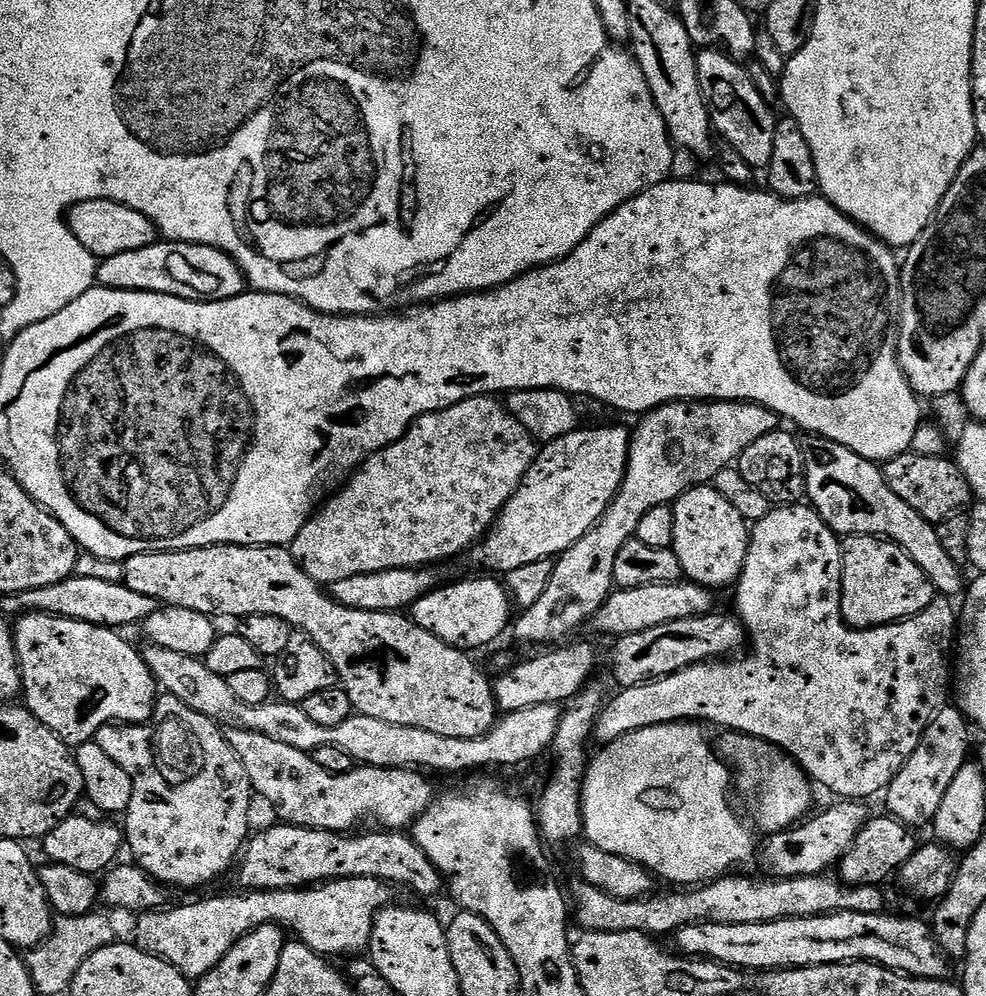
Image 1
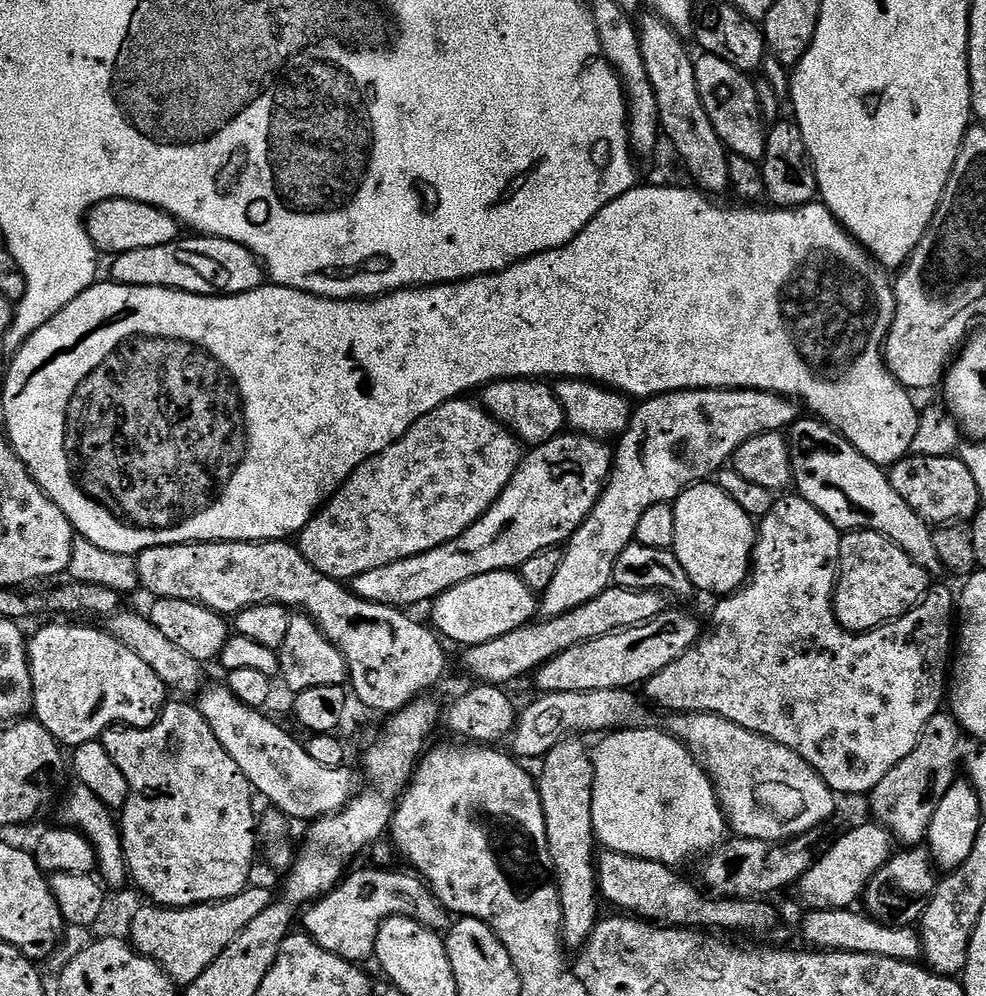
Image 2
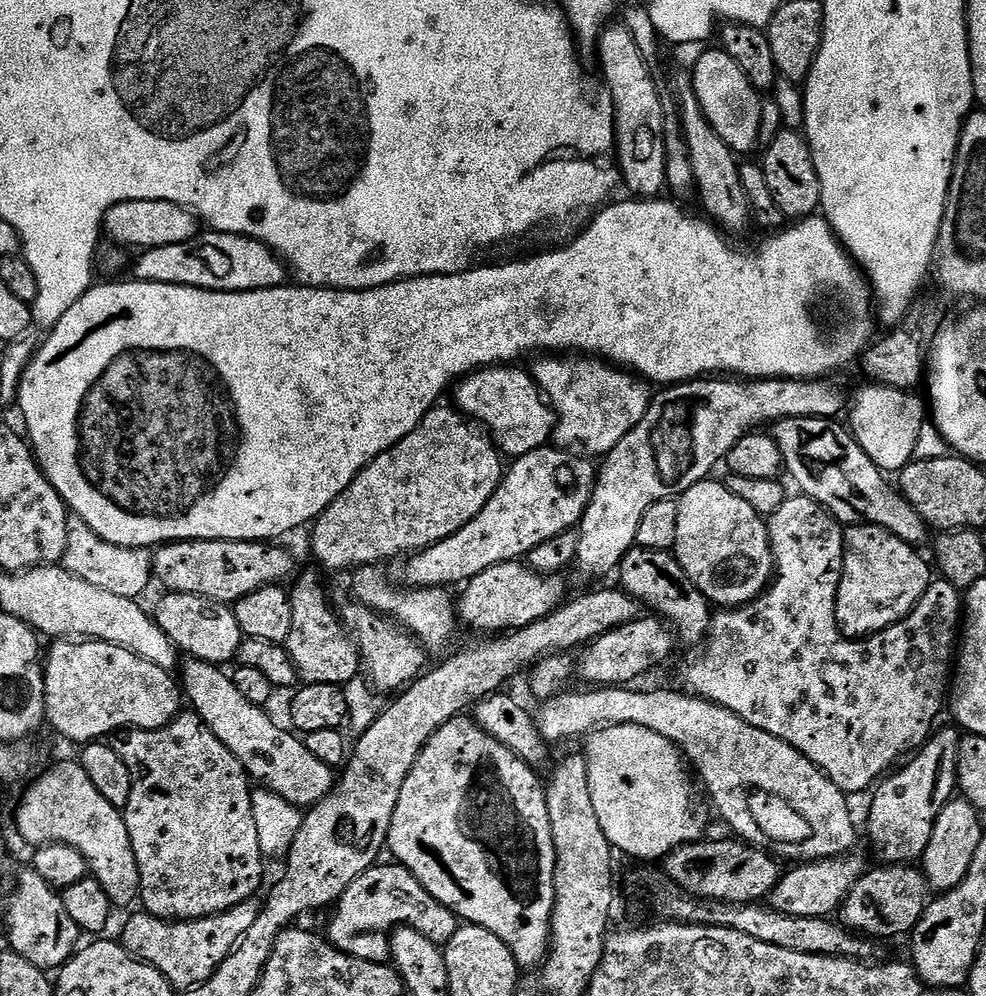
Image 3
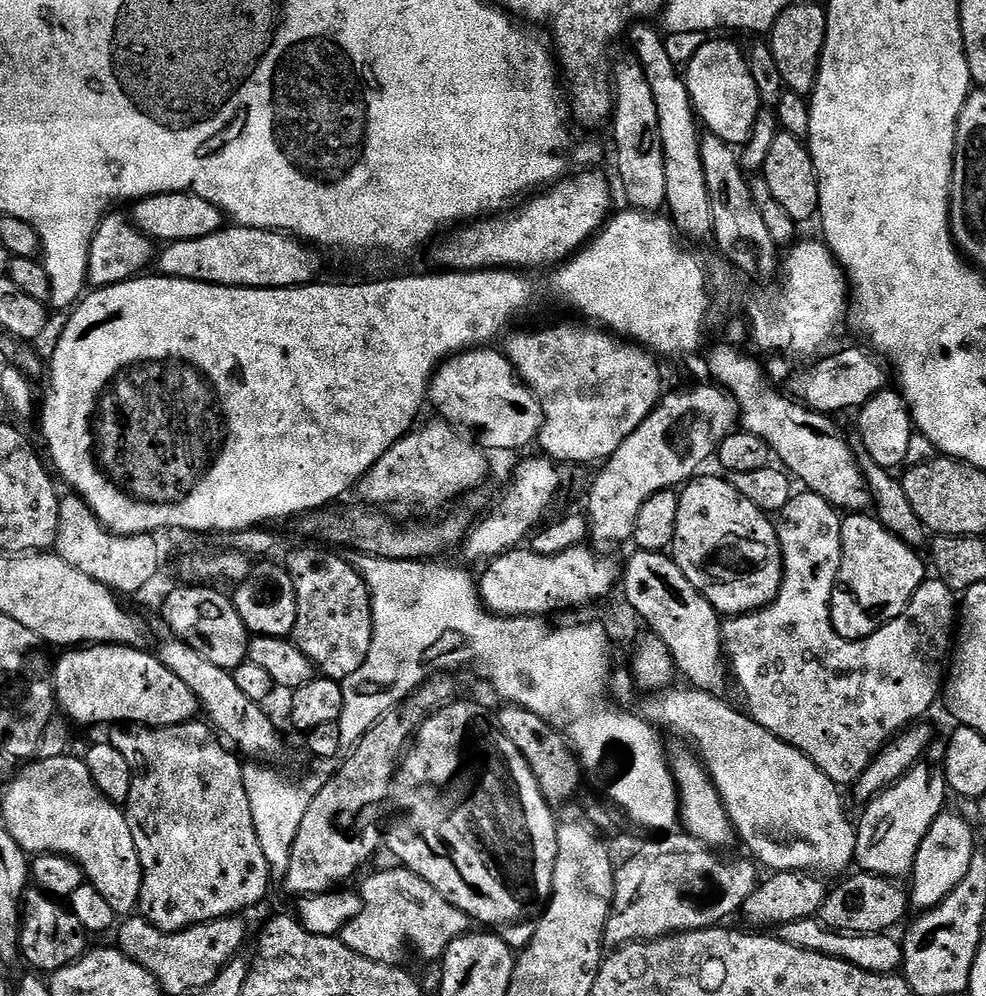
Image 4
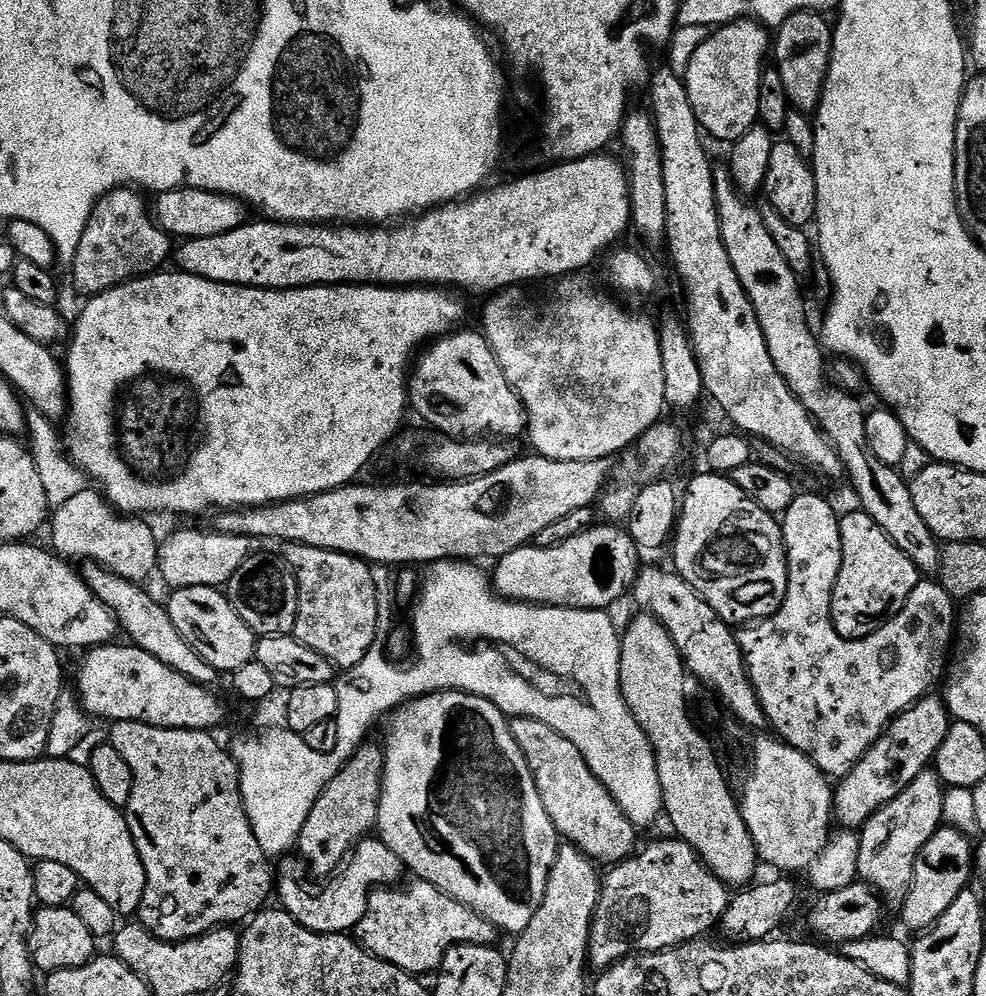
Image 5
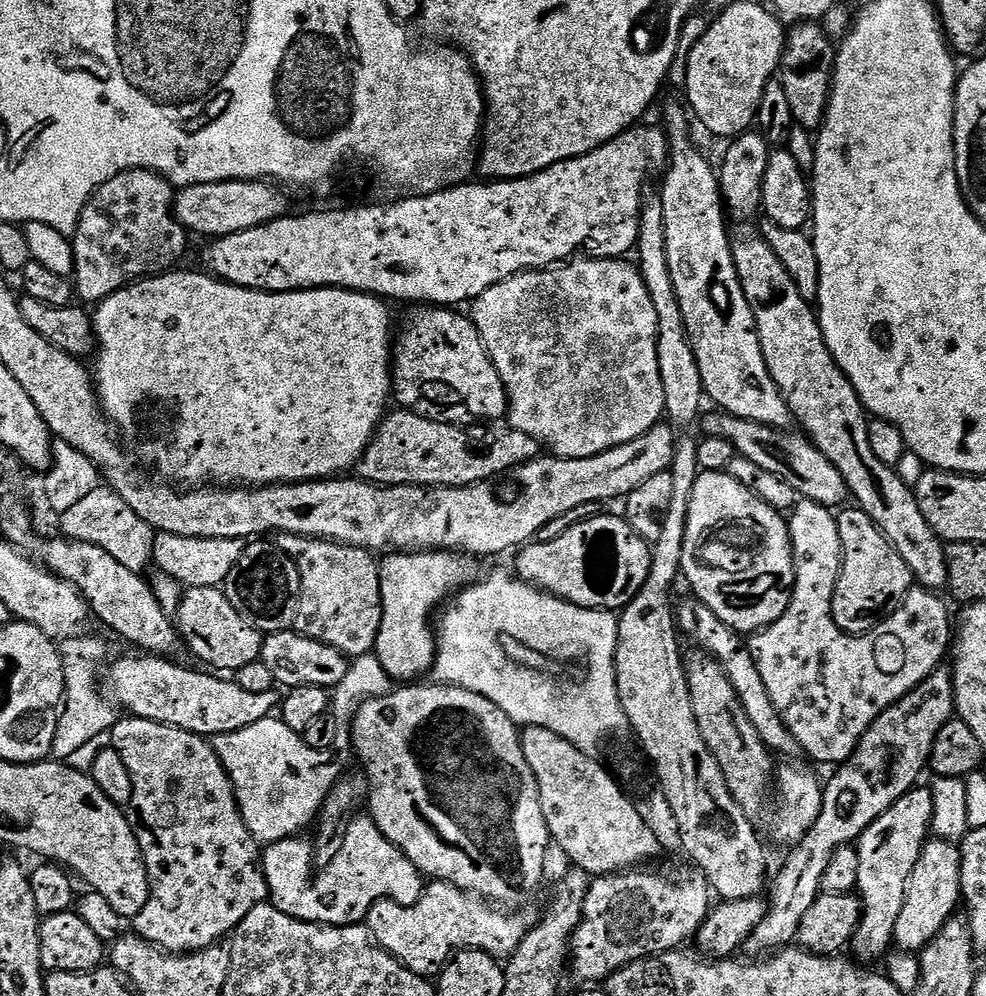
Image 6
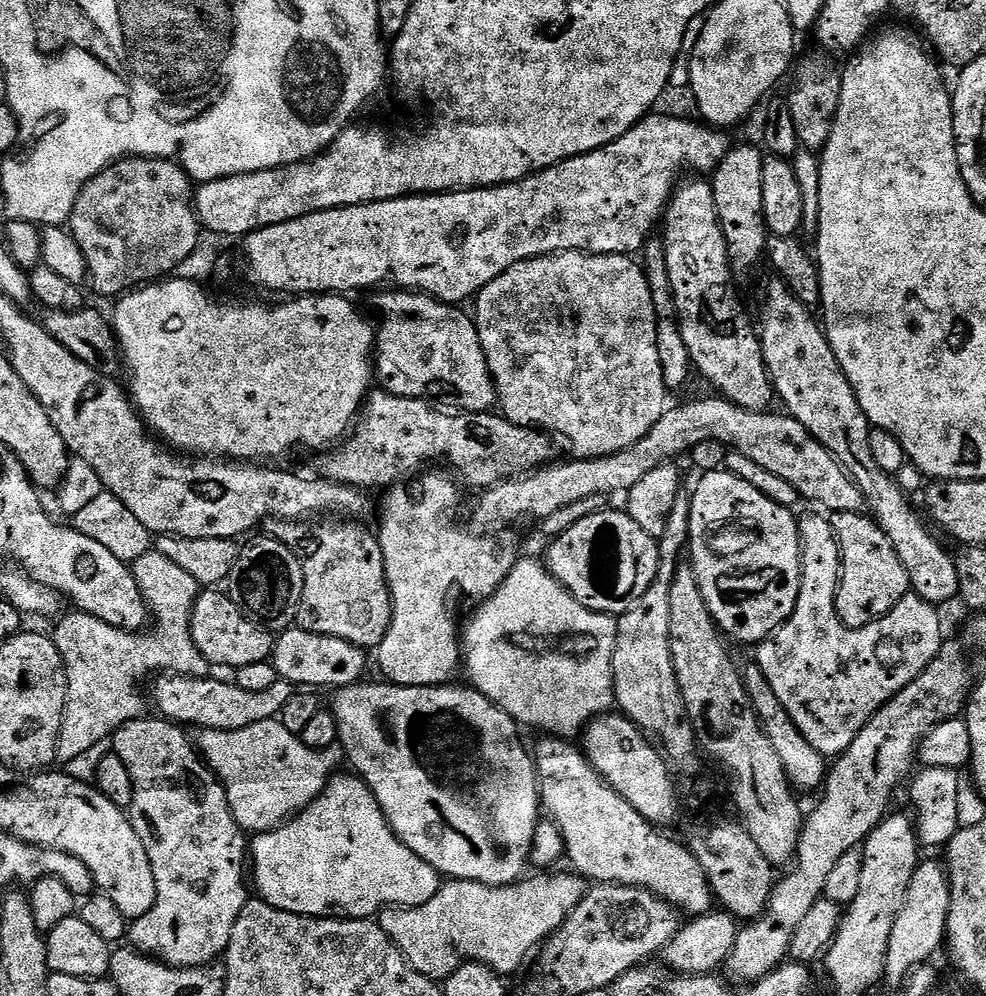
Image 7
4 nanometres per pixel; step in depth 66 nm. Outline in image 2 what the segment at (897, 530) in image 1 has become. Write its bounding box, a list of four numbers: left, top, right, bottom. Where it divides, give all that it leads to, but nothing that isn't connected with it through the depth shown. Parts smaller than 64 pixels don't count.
[786,419,944,573]

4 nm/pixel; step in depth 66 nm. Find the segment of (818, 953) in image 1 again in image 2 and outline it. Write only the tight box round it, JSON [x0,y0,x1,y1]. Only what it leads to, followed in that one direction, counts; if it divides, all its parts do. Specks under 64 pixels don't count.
[804,908,921,962]

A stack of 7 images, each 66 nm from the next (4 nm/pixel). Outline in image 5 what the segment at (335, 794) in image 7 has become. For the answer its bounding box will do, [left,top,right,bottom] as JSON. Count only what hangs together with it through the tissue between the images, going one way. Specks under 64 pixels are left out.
[278,838,406,934]

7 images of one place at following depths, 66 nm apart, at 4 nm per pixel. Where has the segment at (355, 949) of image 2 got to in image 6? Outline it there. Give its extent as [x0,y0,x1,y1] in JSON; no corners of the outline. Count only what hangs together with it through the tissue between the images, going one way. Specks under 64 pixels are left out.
[366,882,533,978]

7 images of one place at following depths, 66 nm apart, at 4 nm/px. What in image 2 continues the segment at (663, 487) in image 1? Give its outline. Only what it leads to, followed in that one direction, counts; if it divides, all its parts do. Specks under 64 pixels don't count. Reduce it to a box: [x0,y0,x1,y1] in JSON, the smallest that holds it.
[538,388,798,617]

